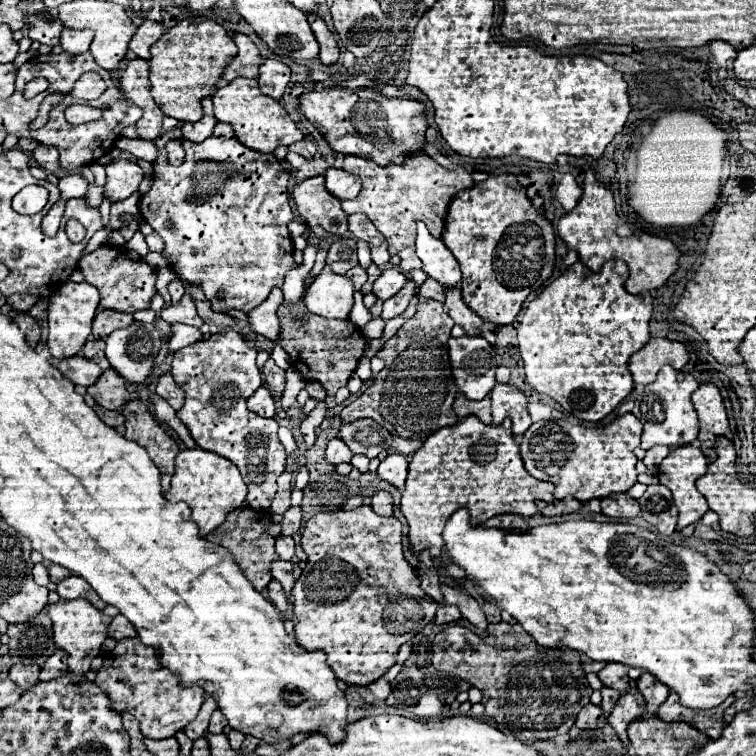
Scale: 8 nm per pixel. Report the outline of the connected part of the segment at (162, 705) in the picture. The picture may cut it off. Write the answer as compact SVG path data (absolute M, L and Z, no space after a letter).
M140 637L118 641L104 665L106 669L98 671L96 685L108 693L110 707L114 711L118 713L128 711L138 719L144 737L152 737L152 739L172 737L176 731L184 729L198 715L204 703L206 697L204 689L198 685L180 687L178 675L164 669L158 663L156 649L144 645Z

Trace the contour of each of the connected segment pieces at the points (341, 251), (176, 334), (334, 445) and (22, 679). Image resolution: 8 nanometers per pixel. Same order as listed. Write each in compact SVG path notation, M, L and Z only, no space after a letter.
M338 239L330 245L328 251L328 259L326 265L338 273L338 275L346 275L346 271L350 271L352 267L358 265L358 257L356 257L356 241L354 239Z
M174 323L172 325L172 335L170 335L170 341L168 341L170 343L170 351L178 351L178 349L182 349L186 345L192 345L192 343L200 341L200 339L202 339L200 329L188 327L184 323Z
M334 437L328 441L328 447L326 447L326 461L332 463L332 465L340 465L340 463L348 463L352 459L352 451L348 449L348 445Z
M12 665L8 671L8 677L20 687L20 689L28 689L32 687L32 683L38 681L38 673L40 667L38 665Z

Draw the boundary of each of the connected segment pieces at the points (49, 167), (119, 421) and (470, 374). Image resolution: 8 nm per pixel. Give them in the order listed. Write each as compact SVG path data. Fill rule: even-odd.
M38 145L34 149L34 161L44 167L50 173L58 173L64 175L66 169L60 165L60 151L58 147L48 147L48 145Z
M105 409L104 414L99 415L99 417L104 421L104 423L114 428L123 425L125 422L124 416L118 411Z
M482 335L450 337L452 375L468 399L484 399L496 385L496 347Z

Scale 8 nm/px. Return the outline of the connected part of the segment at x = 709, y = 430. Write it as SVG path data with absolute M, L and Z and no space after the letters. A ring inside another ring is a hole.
M702 383L692 393L692 403L694 403L698 417L700 417L698 441L704 451L712 451L712 443L718 435L732 437L722 395L714 383Z

